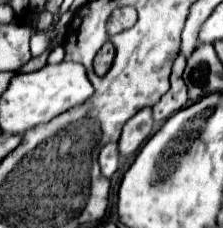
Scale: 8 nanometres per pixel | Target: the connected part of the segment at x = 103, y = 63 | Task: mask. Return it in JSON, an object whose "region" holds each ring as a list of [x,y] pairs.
{"region":[[[106,43],[102,47],[102,51],[94,59],[94,71],[96,71],[96,75],[100,75],[100,77],[106,75],[110,65],[112,65],[112,61],[114,61],[114,47],[110,43]]]}

